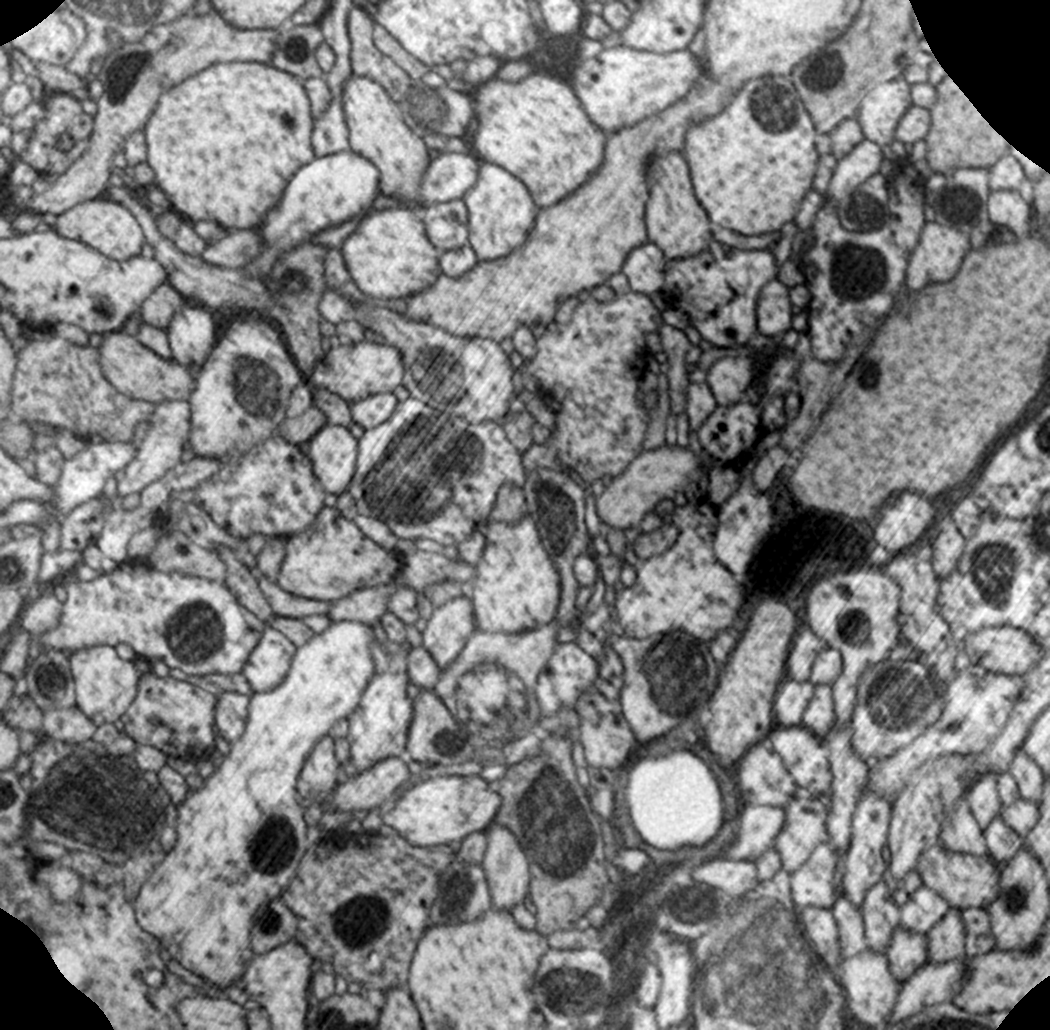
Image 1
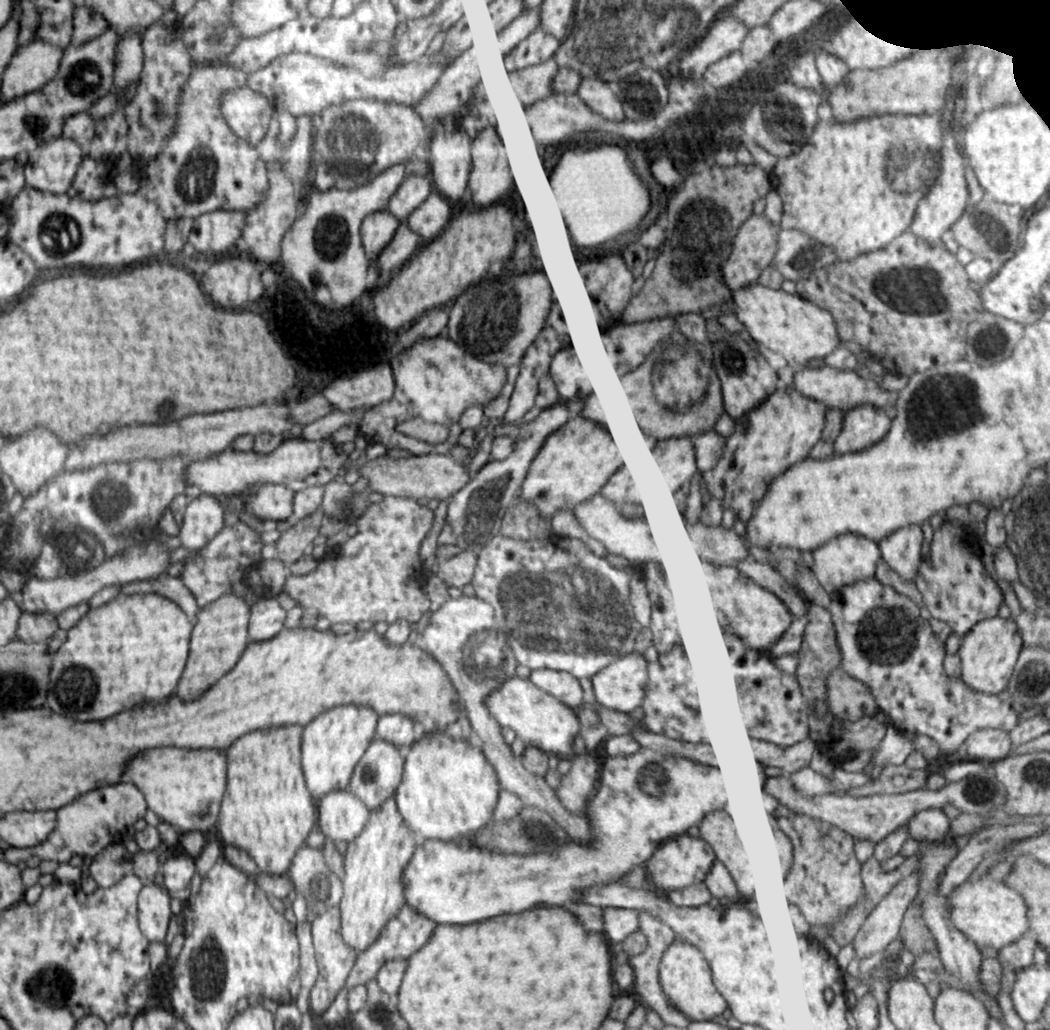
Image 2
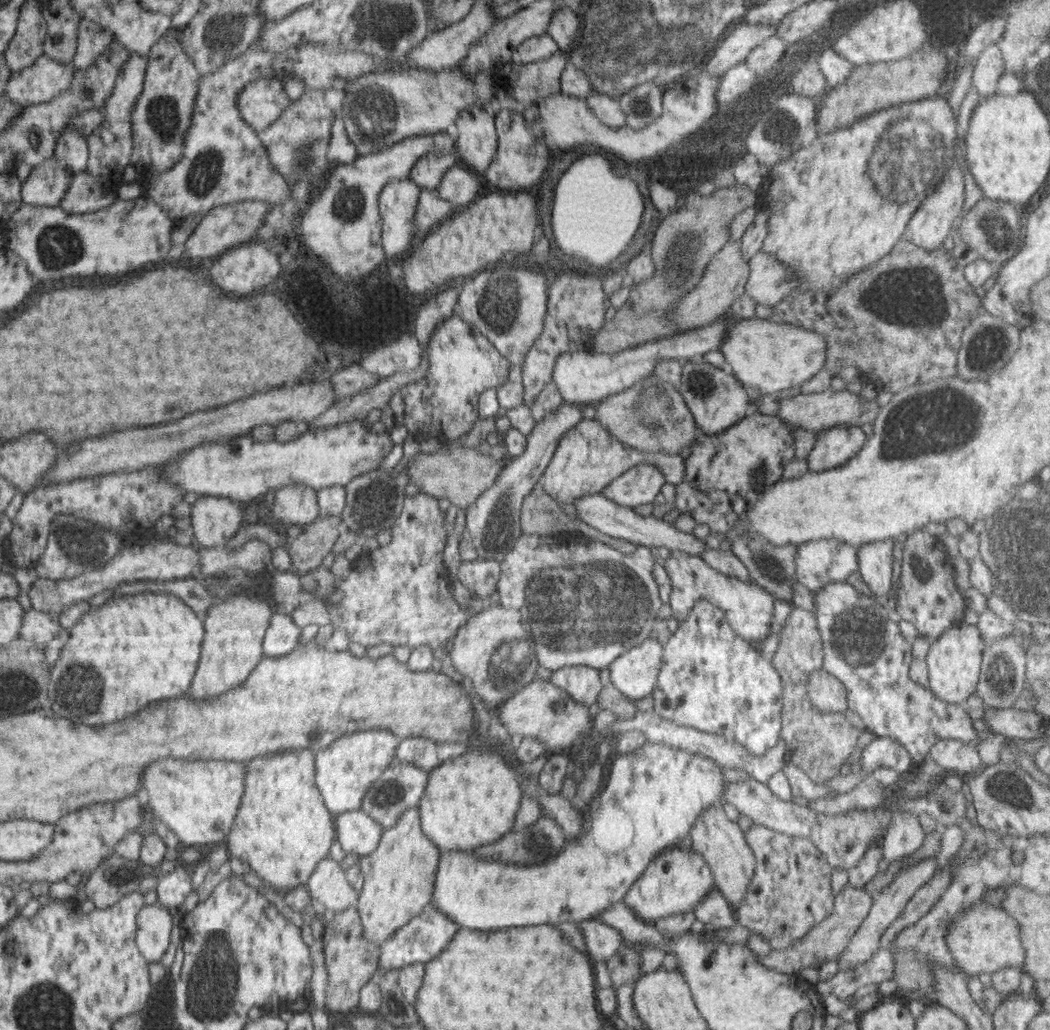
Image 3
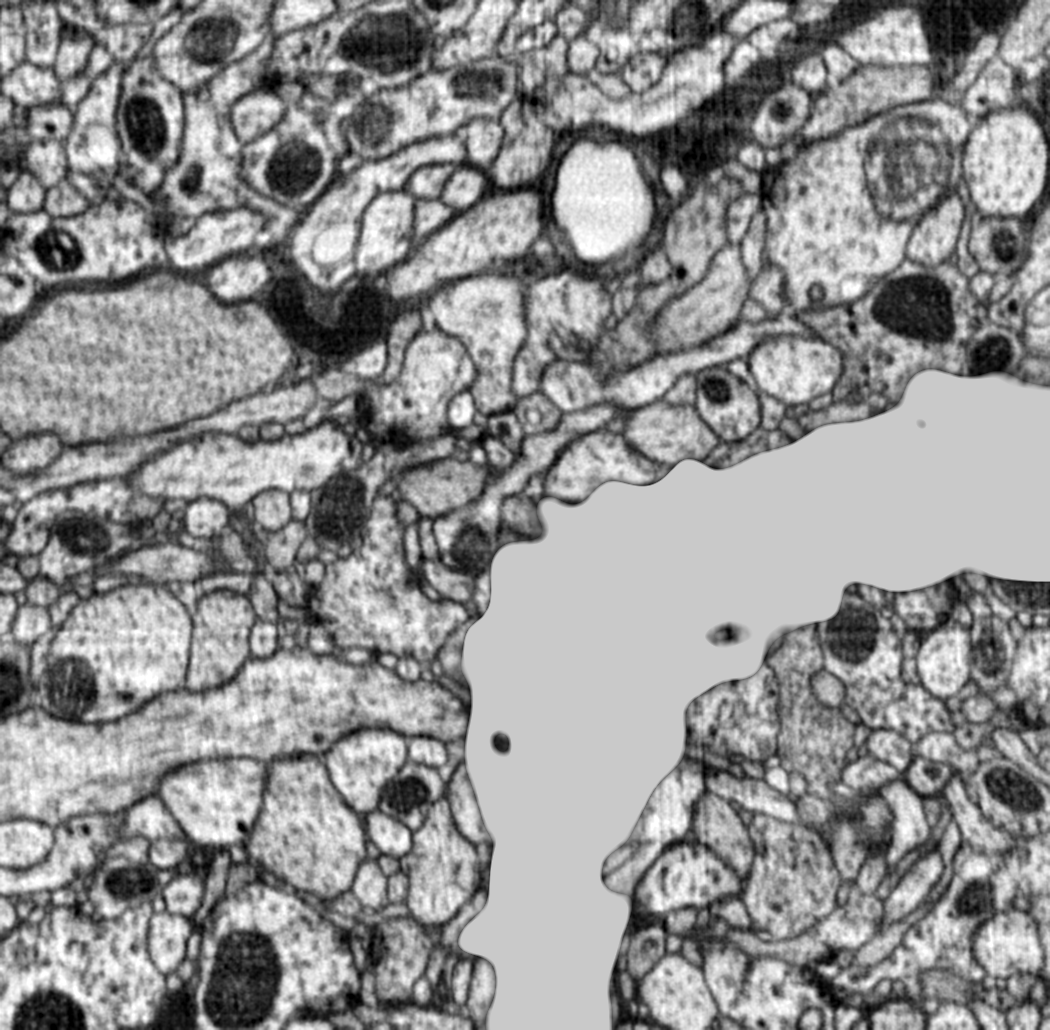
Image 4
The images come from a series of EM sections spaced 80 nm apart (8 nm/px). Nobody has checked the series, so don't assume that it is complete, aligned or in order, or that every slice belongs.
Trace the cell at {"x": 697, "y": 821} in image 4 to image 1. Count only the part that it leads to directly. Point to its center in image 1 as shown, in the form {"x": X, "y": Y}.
{"x": 127, "y": 366}

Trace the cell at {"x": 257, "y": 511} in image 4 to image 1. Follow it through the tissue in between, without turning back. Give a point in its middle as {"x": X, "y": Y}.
{"x": 727, "y": 381}

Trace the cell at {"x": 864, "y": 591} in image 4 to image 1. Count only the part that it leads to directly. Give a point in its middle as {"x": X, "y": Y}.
{"x": 230, "y": 713}

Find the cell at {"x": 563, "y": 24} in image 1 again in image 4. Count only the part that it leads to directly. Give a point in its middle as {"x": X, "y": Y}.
{"x": 183, "y": 897}

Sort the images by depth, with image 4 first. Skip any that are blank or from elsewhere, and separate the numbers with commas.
4, 3, 2, 1

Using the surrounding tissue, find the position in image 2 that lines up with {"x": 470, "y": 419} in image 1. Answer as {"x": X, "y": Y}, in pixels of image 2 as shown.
{"x": 492, "y": 609}

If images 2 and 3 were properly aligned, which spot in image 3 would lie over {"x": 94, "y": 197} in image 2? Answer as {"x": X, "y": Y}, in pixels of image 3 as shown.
{"x": 94, "y": 206}

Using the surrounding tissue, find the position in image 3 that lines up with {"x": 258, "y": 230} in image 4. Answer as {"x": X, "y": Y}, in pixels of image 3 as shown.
{"x": 271, "y": 221}

